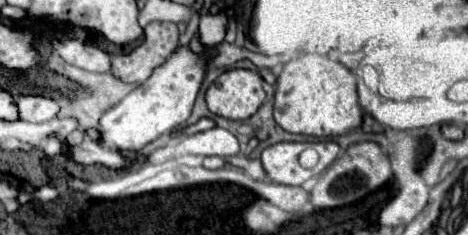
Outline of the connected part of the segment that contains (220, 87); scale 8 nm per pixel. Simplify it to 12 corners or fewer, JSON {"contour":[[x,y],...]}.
{"contour":[[225,70],[207,90],[207,106],[247,120],[265,100],[253,70]]}

